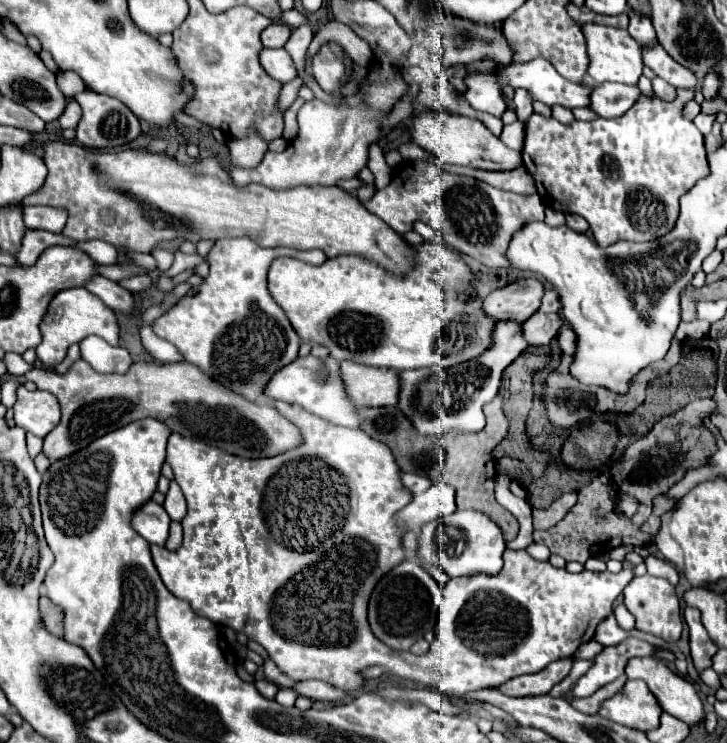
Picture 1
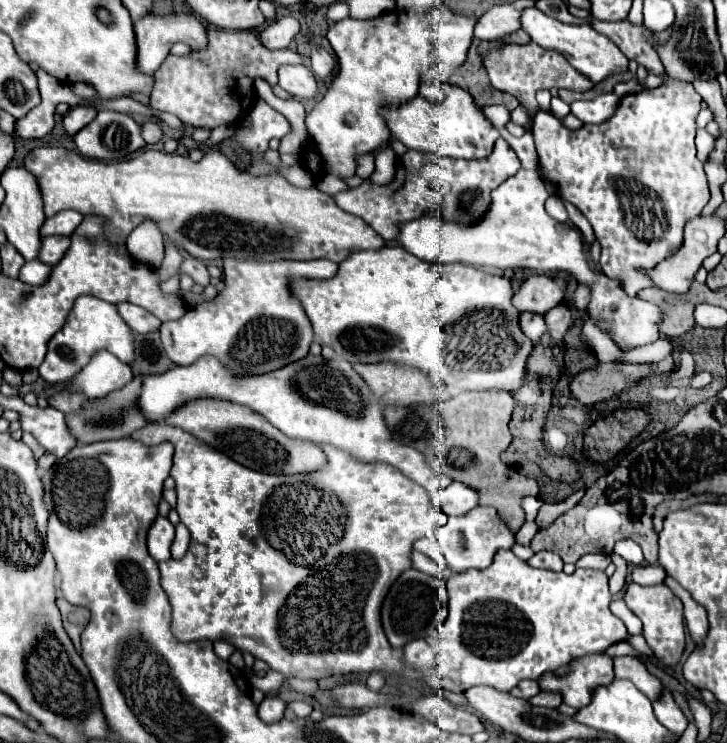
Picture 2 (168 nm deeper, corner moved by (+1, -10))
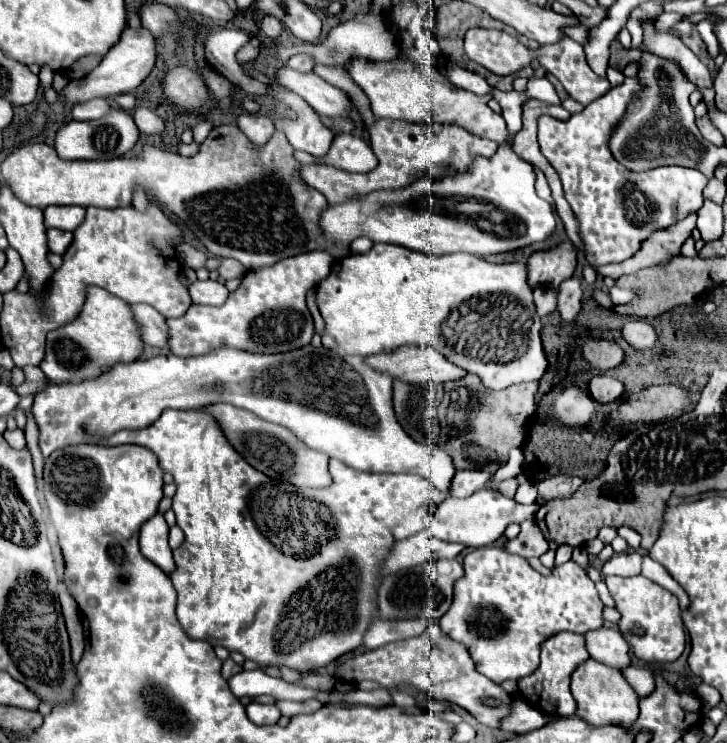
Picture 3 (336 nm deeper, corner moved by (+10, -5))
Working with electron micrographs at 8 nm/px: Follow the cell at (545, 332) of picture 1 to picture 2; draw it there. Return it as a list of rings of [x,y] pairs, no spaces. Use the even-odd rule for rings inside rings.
[[[567,302],[555,306],[545,314],[545,320],[547,320],[547,332],[551,334],[551,338],[555,342],[561,342],[565,332],[571,326],[571,306]]]

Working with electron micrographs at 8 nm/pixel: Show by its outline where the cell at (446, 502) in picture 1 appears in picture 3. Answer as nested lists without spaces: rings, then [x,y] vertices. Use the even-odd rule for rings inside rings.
[[[456,471],[450,489],[448,489],[448,497],[458,497],[458,499],[466,499],[472,493],[476,493],[478,489],[484,487],[484,483],[488,481],[488,473],[484,471]]]

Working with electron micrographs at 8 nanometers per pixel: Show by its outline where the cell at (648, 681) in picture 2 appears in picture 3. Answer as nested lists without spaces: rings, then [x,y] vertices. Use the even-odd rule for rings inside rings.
[[[604,627],[604,629],[598,629],[596,633],[588,633],[586,649],[588,649],[590,657],[594,657],[596,661],[600,661],[608,667],[620,669],[620,671],[630,667],[630,663],[632,663],[628,643],[624,641],[622,633],[612,627]]]

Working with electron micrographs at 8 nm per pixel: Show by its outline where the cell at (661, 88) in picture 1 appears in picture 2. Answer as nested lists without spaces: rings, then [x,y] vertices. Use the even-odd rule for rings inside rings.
[[[631,80],[631,82],[619,82],[619,84],[615,84],[613,94],[615,94],[617,98],[621,98],[621,96],[631,94],[631,92],[637,92],[637,90],[643,90],[643,86],[639,86],[635,80]]]

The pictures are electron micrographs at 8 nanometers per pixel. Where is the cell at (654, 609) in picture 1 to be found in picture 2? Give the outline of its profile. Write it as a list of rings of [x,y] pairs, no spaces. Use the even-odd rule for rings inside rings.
[[[629,582],[623,594],[625,604],[635,612],[635,616],[643,622],[643,636],[653,650],[653,656],[657,662],[665,666],[679,664],[679,658],[685,650],[685,622],[683,622],[683,604],[681,600],[665,586],[641,586],[635,582]]]

